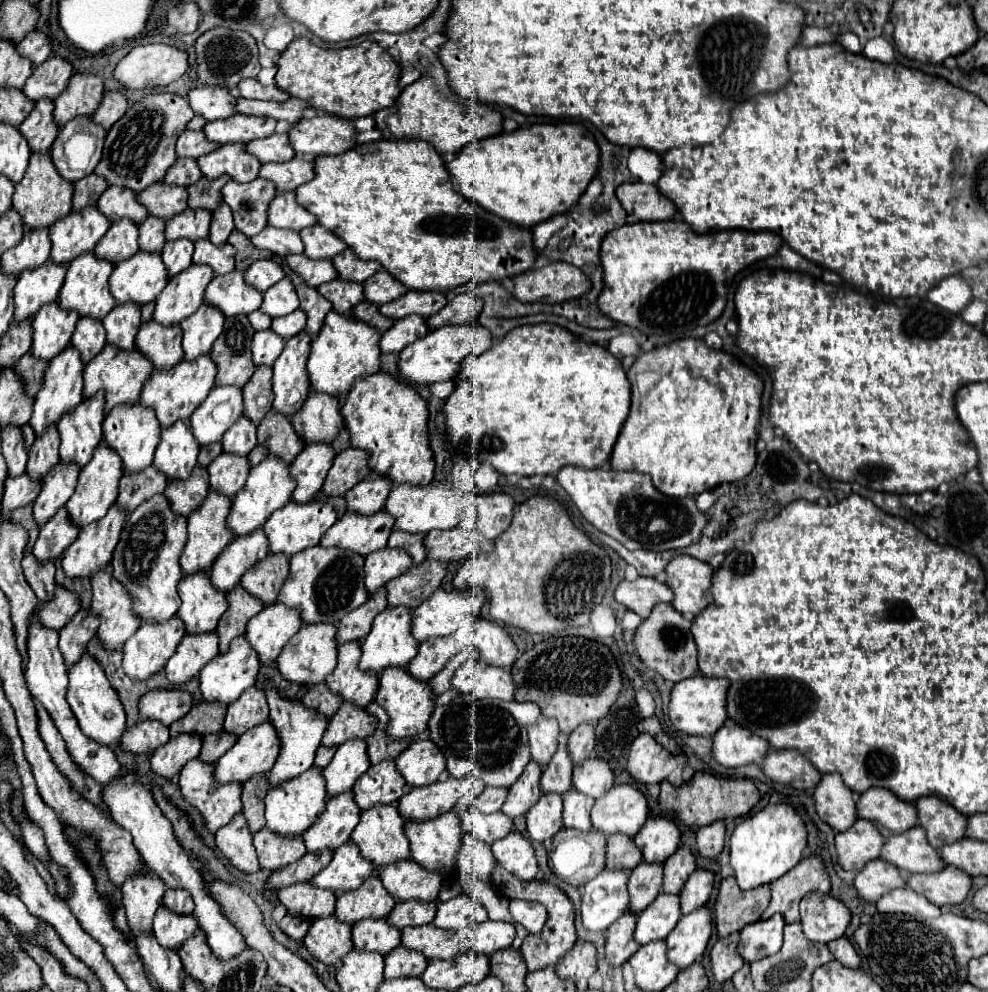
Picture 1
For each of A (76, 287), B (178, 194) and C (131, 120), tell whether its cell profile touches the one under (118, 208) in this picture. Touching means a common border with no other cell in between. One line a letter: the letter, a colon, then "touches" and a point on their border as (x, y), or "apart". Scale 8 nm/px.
A: apart
B: touches (142, 203)
C: touches (124, 187)

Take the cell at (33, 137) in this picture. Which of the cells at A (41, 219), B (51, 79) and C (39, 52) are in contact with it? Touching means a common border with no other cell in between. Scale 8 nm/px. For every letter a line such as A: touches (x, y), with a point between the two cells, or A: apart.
A: touches (40, 151)
B: touches (45, 97)
C: apart

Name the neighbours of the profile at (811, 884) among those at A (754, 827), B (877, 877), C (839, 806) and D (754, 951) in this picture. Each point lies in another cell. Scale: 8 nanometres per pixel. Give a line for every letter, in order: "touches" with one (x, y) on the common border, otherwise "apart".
A: touches (787, 871)
B: apart
C: apart
D: touches (775, 913)

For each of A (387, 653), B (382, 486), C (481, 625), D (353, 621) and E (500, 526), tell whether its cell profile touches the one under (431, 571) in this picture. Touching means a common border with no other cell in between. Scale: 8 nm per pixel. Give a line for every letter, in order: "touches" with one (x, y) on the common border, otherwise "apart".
A: touches (399, 605)
B: apart
C: apart
D: touches (386, 596)
E: apart

